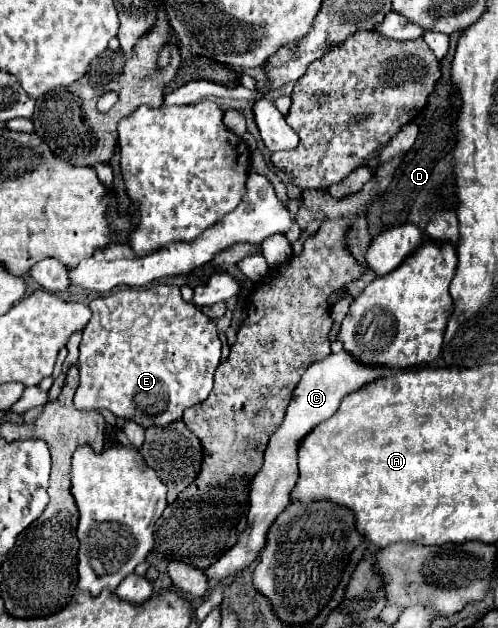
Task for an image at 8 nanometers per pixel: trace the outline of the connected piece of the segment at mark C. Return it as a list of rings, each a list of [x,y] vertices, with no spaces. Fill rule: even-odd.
[[[341,350],[339,354],[331,354],[325,360],[311,364],[305,370],[297,388],[293,390],[293,398],[287,408],[283,424],[269,438],[265,462],[261,466],[261,470],[255,474],[255,478],[251,480],[251,508],[249,508],[249,516],[247,516],[247,526],[239,534],[233,550],[227,550],[213,566],[203,570],[203,574],[207,578],[223,580],[227,576],[239,576],[245,568],[249,568],[259,558],[261,550],[265,548],[265,534],[269,532],[271,524],[279,518],[279,514],[287,508],[289,492],[293,490],[293,486],[297,482],[297,446],[299,446],[301,438],[305,434],[309,434],[309,430],[313,430],[313,426],[331,418],[345,394],[361,388],[363,384],[377,380],[379,376],[385,376],[385,372],[387,372],[387,368],[383,368],[383,366],[369,366],[369,364],[357,362],[347,350]]]

